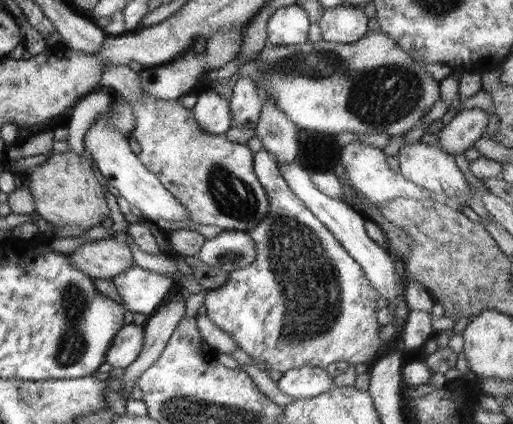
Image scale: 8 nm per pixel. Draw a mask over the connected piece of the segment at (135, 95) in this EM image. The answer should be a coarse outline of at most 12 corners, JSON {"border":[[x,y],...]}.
{"border":[[149,96],[129,101],[138,154],[198,225],[251,232],[269,197],[254,153],[200,131],[182,99]]}

